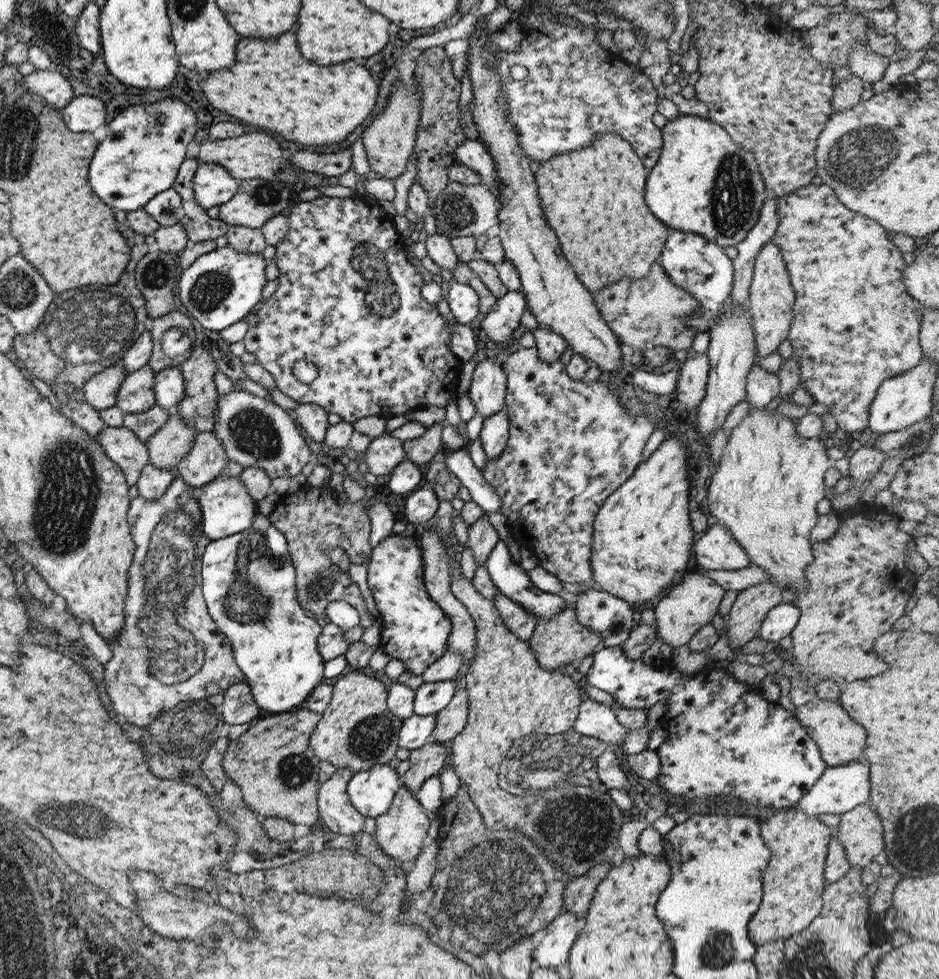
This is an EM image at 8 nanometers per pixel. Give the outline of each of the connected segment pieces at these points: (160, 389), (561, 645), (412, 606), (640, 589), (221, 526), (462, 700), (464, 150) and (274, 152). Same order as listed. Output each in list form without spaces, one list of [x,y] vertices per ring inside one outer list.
[[[167,367],[154,373],[152,387],[155,405],[170,412],[183,398],[185,383],[183,375],[177,367]]]
[[[566,597],[563,610],[559,610],[559,614],[538,620],[533,628],[532,635],[527,642],[531,650],[535,653],[535,658],[541,668],[551,670],[563,668],[570,662],[576,663],[579,659],[592,655],[600,645],[600,638],[596,632],[581,626],[575,618],[576,602],[572,597]]]
[[[389,534],[375,545],[367,564],[366,582],[379,612],[381,626],[378,650],[401,660],[405,670],[421,674],[446,651],[451,624],[424,588],[423,560],[414,538]]]
[[[679,436],[661,441],[649,457],[635,467],[631,476],[607,496],[593,519],[592,545],[587,561],[591,568],[591,584],[624,600],[629,606],[651,602],[653,596],[669,588],[673,579],[680,577],[689,560],[694,542],[687,507],[690,494],[688,458],[687,446]]]
[[[224,473],[202,486],[202,493],[198,496],[198,505],[203,534],[207,540],[211,541],[249,528],[257,513],[257,503],[249,496],[239,476],[230,477]]]
[[[457,687],[451,700],[439,711],[435,717],[431,740],[445,743],[464,727],[468,715],[468,697],[463,687]]]
[[[464,138],[463,142],[455,148],[454,160],[464,164],[480,176],[481,184],[485,185],[494,194],[495,202],[498,205],[498,198],[500,197],[498,178],[496,178],[491,157],[484,146],[476,140]]]
[[[243,134],[234,138],[218,139],[201,142],[197,146],[198,152],[194,156],[201,163],[220,164],[236,180],[251,180],[259,178],[261,180],[273,180],[284,182],[289,188],[297,188],[297,183],[303,180],[305,172],[299,172],[290,161],[290,153],[284,147],[284,143],[279,145],[277,138],[271,134]]]

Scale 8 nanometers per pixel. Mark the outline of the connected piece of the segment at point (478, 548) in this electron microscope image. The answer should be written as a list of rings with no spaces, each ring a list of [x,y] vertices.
[[[483,514],[477,521],[469,525],[465,546],[471,551],[475,564],[484,566],[489,552],[495,547],[498,540],[497,533]]]

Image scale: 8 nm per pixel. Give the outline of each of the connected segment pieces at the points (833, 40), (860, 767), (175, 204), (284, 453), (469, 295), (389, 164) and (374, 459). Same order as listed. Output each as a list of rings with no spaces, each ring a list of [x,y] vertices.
[[[843,5],[847,10],[843,13],[829,14],[826,18],[822,18],[815,27],[801,31],[800,39],[802,45],[809,51],[809,54],[821,65],[821,68],[836,68],[847,67],[848,54],[852,49],[852,44],[855,41],[863,41],[866,43],[865,23],[871,23],[861,15],[849,13],[848,10],[853,9],[851,6]]]
[[[861,760],[827,767],[812,784],[812,787],[807,789],[805,794],[801,795],[796,808],[814,817],[818,814],[842,815],[843,812],[867,802],[869,791],[868,765],[861,764]]]
[[[171,187],[152,196],[143,207],[143,210],[161,226],[176,224],[184,216],[181,197]]]
[[[243,388],[218,396],[213,431],[221,441],[228,460],[243,468],[257,467],[269,478],[293,476],[304,464],[313,460],[305,440],[295,428],[289,411],[269,403],[261,397],[247,393]]]
[[[453,283],[447,290],[446,301],[459,324],[467,325],[478,312],[478,296],[468,284]]]
[[[395,80],[393,91],[387,98],[385,108],[375,116],[365,128],[361,143],[367,155],[370,170],[379,174],[380,178],[394,180],[405,170],[413,153],[416,138],[415,128],[419,122],[419,94],[415,84],[405,84],[403,80]]]
[[[382,434],[372,439],[364,454],[363,462],[375,476],[389,475],[405,456],[402,442],[390,434]]]

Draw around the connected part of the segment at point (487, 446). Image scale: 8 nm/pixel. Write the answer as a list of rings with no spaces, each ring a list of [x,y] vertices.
[[[503,408],[483,419],[478,439],[487,459],[494,459],[505,448],[508,439],[508,417]]]

